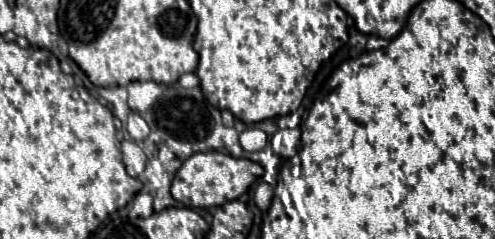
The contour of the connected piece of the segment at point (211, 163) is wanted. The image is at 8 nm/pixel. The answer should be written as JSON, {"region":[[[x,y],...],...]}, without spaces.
{"region":[[[206,151],[206,153],[194,153],[188,157],[182,167],[178,169],[174,181],[172,181],[172,197],[180,201],[186,207],[220,207],[226,205],[228,201],[238,199],[242,193],[250,189],[254,181],[258,181],[264,175],[262,165],[248,161],[248,159],[238,159],[232,155],[226,155],[222,151]]]}

